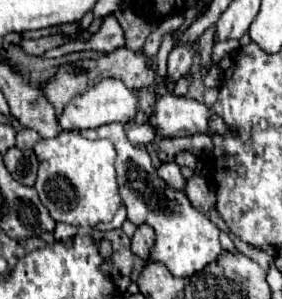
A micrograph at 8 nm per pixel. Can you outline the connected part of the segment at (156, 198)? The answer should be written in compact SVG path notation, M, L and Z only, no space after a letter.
M121 123L101 125L91 131L79 131L85 139L109 139L117 149L117 185L123 205L127 207L127 219L131 223L147 223L155 229L155 245L147 257L147 263L163 263L175 277L191 277L207 267L221 255L219 229L209 221L209 217L195 209L185 195L185 191L169 187L153 169L151 157L143 147L131 145Z

